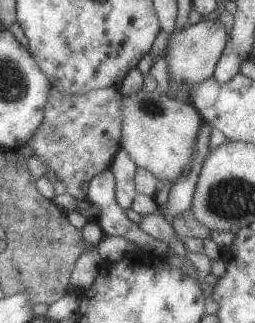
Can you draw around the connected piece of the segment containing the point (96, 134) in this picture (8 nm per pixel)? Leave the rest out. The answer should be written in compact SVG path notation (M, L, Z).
M50 86L43 108L43 122L25 142L33 155L41 158L47 171L51 170L63 182L65 192L77 200L87 198L81 184L109 169L113 156L120 149L121 97L118 89L113 87L90 90L87 94L65 94Z

